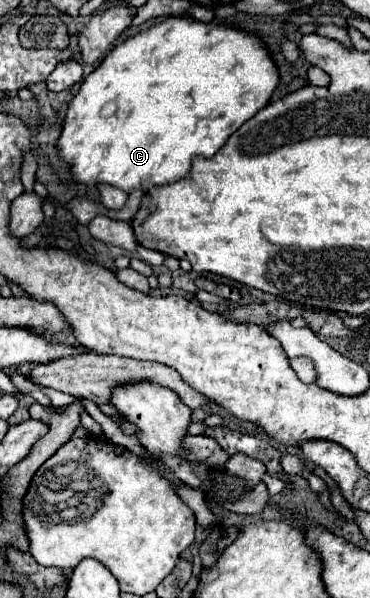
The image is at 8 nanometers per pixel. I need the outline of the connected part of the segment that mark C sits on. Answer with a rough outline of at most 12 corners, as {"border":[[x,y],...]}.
{"border":[[186,17],[118,43],[60,157],[88,185],[178,181],[270,103],[242,29]]}

